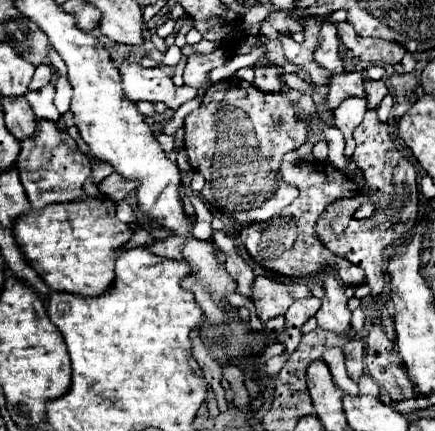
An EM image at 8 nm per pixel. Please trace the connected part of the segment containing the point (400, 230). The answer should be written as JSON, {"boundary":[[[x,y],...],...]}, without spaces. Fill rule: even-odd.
{"boundary":[[[366,111],[364,121],[360,123],[360,127],[354,129],[354,141],[356,141],[356,151],[354,151],[354,161],[358,163],[358,167],[364,171],[366,175],[366,183],[372,187],[372,193],[358,193],[358,197],[354,199],[340,199],[336,205],[328,205],[326,211],[318,217],[316,221],[316,235],[322,241],[324,247],[328,247],[336,257],[348,259],[350,263],[362,267],[366,271],[366,283],[372,287],[372,295],[374,299],[380,299],[384,293],[390,293],[390,289],[386,289],[386,253],[392,247],[398,247],[398,243],[402,243],[404,239],[408,239],[412,235],[412,227],[416,223],[416,213],[418,213],[418,183],[416,183],[416,169],[414,165],[402,157],[402,153],[394,147],[390,133],[388,133],[388,123],[382,123],[376,115],[376,111]],[[372,201],[376,205],[376,213],[372,219],[364,219],[358,221],[354,219],[356,209],[366,203]]]}

